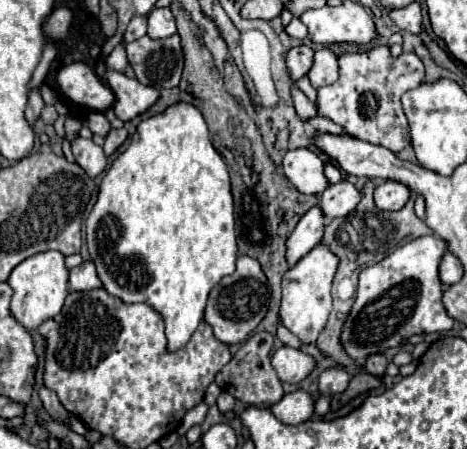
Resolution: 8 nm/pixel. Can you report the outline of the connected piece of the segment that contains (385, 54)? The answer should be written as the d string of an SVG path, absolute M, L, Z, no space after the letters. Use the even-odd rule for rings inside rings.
M373 47L367 53L345 53L339 57L339 79L317 91L319 115L341 125L355 139L387 147L389 151L401 151L411 143L401 95L421 85L423 77L423 63L413 53L391 57L389 47Z

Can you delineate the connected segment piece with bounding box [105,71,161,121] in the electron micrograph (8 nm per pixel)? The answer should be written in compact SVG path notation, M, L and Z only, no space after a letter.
M107 71L105 79L115 93L113 111L121 121L131 121L133 117L145 113L161 97L159 89L145 87L137 79L129 79L117 71Z

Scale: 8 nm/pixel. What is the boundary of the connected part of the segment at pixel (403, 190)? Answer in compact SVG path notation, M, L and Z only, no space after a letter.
M387 179L375 189L375 205L383 211L399 211L411 195L411 189L399 181Z

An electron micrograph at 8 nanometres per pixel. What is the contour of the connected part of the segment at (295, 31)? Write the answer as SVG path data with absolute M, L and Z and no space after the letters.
M293 19L293 21L285 27L285 31L287 31L289 37L293 37L293 39L305 39L305 37L307 37L307 27L305 27L299 19Z

